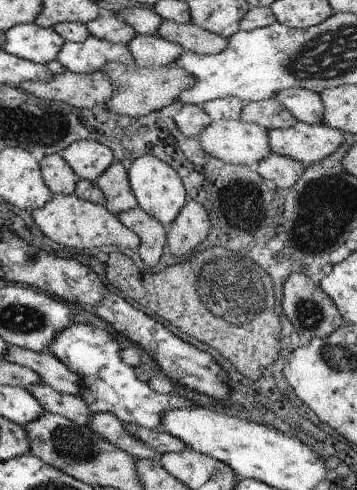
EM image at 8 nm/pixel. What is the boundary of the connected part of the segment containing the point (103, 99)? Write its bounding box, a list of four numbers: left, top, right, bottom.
[19,71,114,108]

